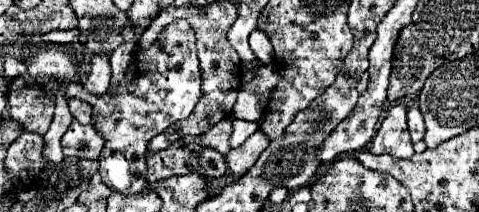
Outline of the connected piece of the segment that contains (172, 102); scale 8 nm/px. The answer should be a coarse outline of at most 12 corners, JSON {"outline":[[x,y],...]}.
{"outline":[[193,28],[137,48],[115,94],[69,84],[107,140],[101,180],[141,190],[151,138],[201,98]]}

